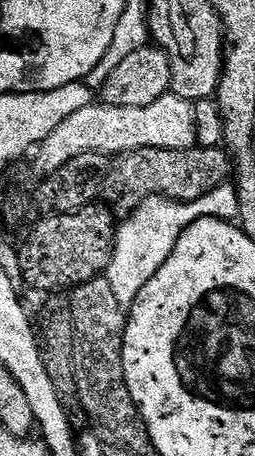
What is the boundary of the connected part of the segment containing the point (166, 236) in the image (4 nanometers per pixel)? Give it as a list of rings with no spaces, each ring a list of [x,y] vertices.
[[[158,196],[148,197],[135,212],[125,217],[125,224],[116,232],[116,245],[112,257],[112,278],[124,286],[127,297],[134,298],[141,293],[142,288],[168,262],[177,242],[174,236],[181,238],[178,228],[190,220],[193,224],[201,220],[198,212],[186,212],[186,208],[158,208]]]

